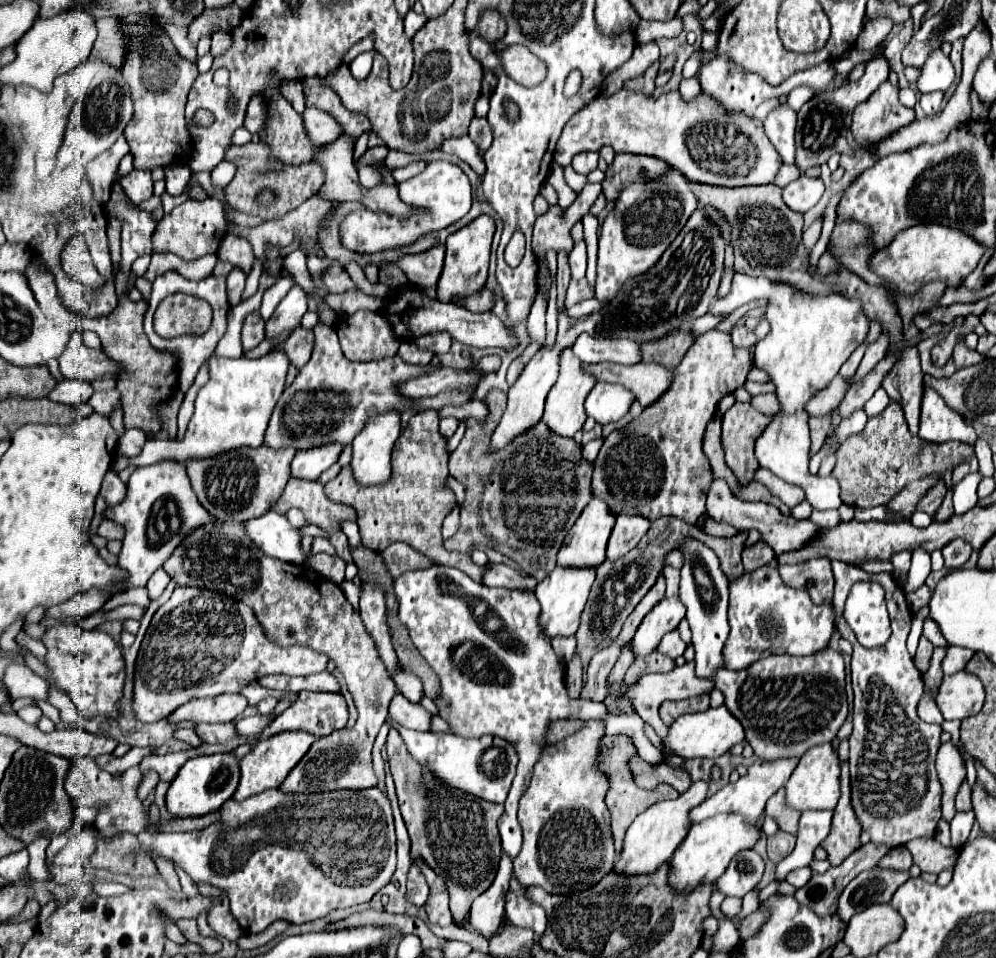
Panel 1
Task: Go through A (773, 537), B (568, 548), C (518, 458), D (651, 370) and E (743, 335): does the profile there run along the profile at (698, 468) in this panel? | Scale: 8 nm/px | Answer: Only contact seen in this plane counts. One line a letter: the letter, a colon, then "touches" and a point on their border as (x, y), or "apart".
A: touches (707, 493)
B: touches (605, 504)
C: touches (590, 480)
D: touches (662, 392)
E: touches (736, 346)

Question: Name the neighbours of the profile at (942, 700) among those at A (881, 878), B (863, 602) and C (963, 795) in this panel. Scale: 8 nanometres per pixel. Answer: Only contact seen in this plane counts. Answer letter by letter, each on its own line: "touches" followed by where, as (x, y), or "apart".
A: apart
B: apart
C: apart

